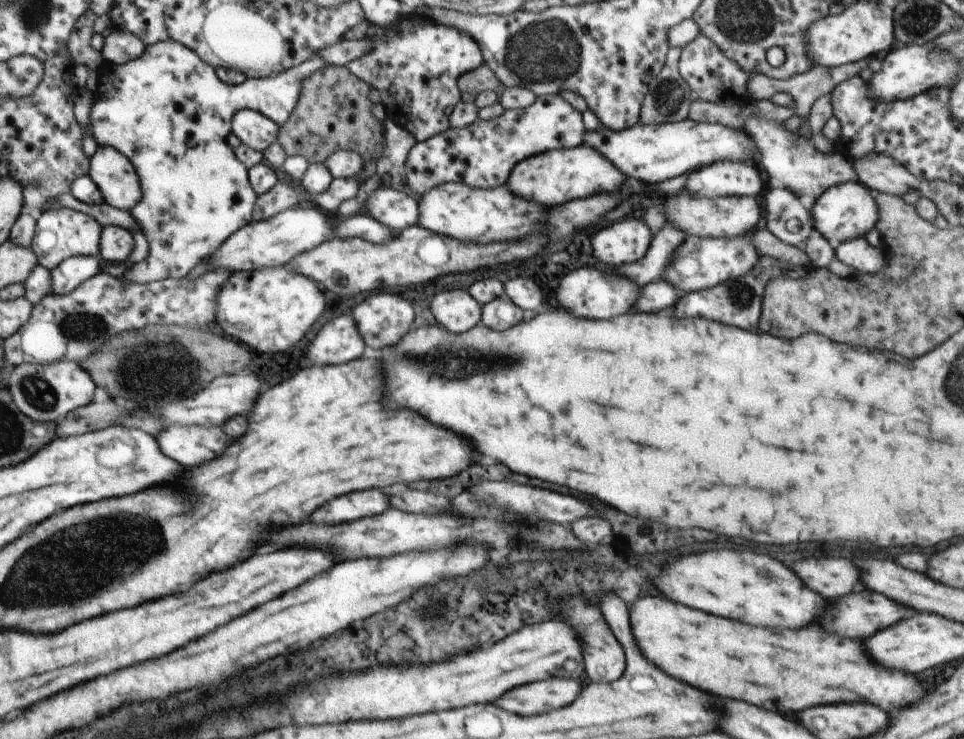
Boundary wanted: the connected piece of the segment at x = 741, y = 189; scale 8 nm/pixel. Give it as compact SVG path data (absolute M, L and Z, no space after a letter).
M718 161L692 173L684 191L699 197L755 197L765 194L766 183L753 163Z

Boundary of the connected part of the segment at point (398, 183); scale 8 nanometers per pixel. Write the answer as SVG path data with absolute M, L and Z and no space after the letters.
M392 119L383 120L385 149L377 163L380 184L399 191L406 190L405 162L411 148L418 142L413 134Z

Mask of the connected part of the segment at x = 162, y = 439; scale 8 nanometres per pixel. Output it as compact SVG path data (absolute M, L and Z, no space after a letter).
M168 426L164 434L158 436L162 452L170 452L174 460L182 460L186 468L200 466L208 460L214 460L226 452L230 446L222 428L202 428L202 426Z

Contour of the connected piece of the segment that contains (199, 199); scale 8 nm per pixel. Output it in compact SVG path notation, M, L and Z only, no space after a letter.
M167 40L153 45L145 45L145 51L138 58L123 65L104 62L98 68L98 90L96 91L96 101L91 108L91 135L94 135L94 138L97 139L99 146L111 146L118 152L122 151L122 154L125 154L130 159L130 162L133 162L139 176L142 198L130 212L137 218L142 232L148 236L149 241L149 255L123 272L122 278L124 281L150 284L159 280L184 279L192 268L198 263L204 262L230 235L236 234L242 227L250 223L250 220L252 220L252 208L254 208L254 202L259 196L256 196L257 191L252 190L253 185L249 180L248 166L238 158L235 150L230 147L227 141L228 135L233 132L231 127L233 126L234 116L238 111L254 109L271 118L279 125L284 124L288 117L293 114L294 108L296 108L304 80L315 72L324 70L327 66L330 65L322 57L312 57L310 60L300 64L300 66L289 68L275 77L247 78L242 84L229 85L217 75L213 65L206 64L197 55L197 52L194 52L189 46L180 44L180 42L175 40Z

